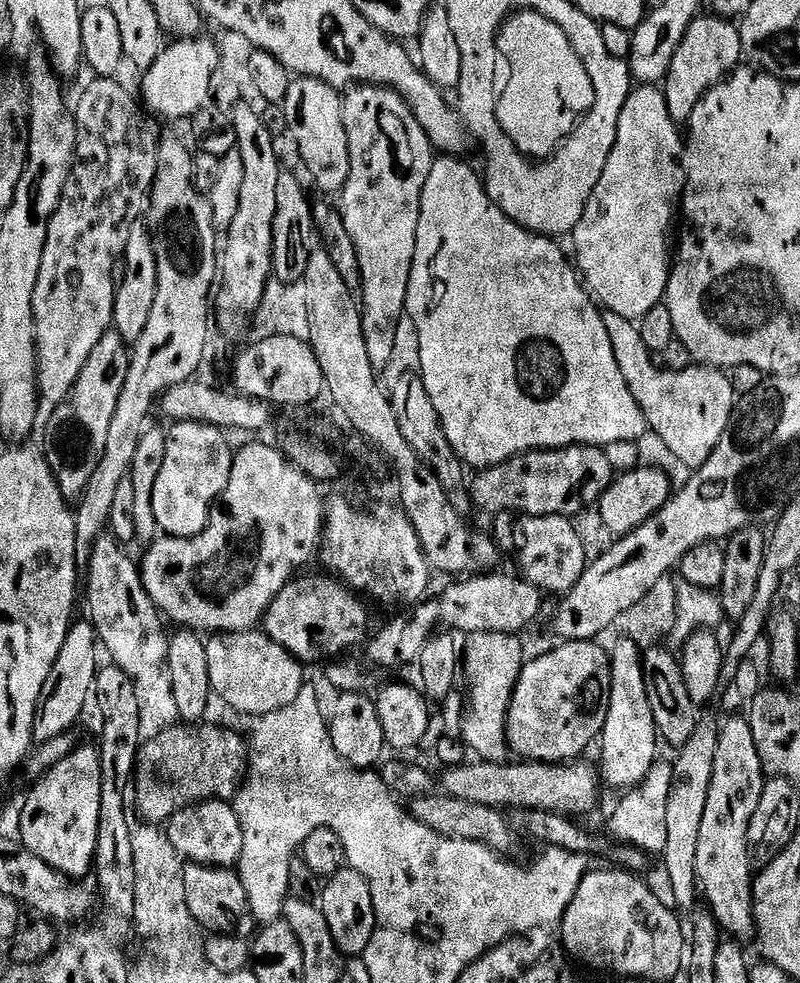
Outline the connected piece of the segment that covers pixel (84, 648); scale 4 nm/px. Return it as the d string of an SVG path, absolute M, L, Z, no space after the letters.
M75 621L66 634L66 642L62 642L62 650L58 650L50 678L46 678L46 686L40 695L32 731L36 744L50 742L50 738L58 738L58 734L66 734L77 727L76 719L83 714L84 707L90 704L90 697L96 687L96 648L98 652L98 637L91 621Z

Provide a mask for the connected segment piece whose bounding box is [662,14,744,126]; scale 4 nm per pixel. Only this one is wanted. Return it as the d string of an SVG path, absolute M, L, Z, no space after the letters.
M701 14L693 20L686 30L686 38L682 38L682 46L678 46L678 54L674 54L674 62L670 62L668 77L662 81L670 118L674 118L677 126L687 125L705 94L741 67L743 56L740 29L731 19Z

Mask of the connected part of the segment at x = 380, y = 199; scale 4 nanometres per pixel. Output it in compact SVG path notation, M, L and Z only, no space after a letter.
M356 86L343 97L343 102L346 138L350 146L350 174L344 191L339 197L339 200L341 199L339 213L344 220L346 234L350 234L350 242L354 242L354 250L358 254L358 266L360 267L359 291L364 292L360 317L362 318L362 334L366 338L366 354L370 354L370 362L373 368L383 370L391 362L392 355L396 352L396 339L400 336L400 319L403 321L406 316L404 307L406 306L406 294L410 286L410 270L414 266L414 246L418 242L418 218L420 217L420 203L422 202L422 186L426 186L426 180L430 178L430 166L434 159L434 149L426 130L422 130L422 126L412 112L412 108L391 88Z

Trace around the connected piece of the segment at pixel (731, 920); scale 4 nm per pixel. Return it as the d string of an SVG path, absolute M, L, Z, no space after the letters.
M747 719L724 720L720 725L720 737L717 744L717 757L714 760L713 780L710 782L709 798L706 799L706 810L702 817L698 837L697 878L702 896L721 929L731 939L745 942L757 935L756 915L752 909L752 885L754 883L754 865L752 855L748 853L748 831L750 818L758 810L762 790L766 783L766 773L758 758L758 746L754 746L754 734Z

